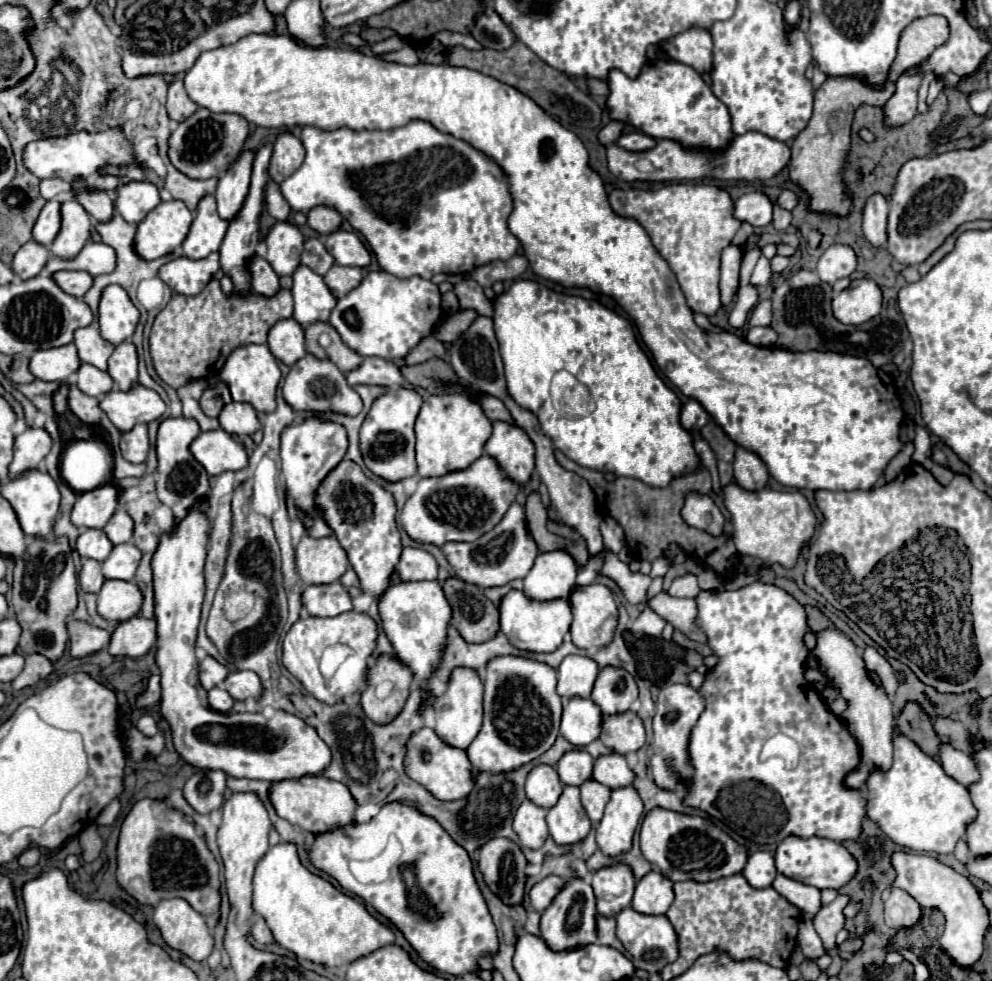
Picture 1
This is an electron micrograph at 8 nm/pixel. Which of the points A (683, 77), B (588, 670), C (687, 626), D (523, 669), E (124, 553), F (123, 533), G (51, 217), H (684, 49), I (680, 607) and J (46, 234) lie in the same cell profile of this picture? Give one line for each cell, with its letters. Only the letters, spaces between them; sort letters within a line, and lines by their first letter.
A
B
C I
D
E
F
G J
H

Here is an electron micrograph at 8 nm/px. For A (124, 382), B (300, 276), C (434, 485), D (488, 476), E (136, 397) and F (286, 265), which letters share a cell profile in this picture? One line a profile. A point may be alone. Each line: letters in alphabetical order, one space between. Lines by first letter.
A
B
C D
E
F

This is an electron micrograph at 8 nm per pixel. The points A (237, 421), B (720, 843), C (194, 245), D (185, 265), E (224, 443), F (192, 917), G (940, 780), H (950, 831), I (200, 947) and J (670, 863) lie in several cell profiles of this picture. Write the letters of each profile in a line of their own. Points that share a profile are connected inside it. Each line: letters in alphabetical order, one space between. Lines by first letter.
A
B J
C
D
E
F I
G H

